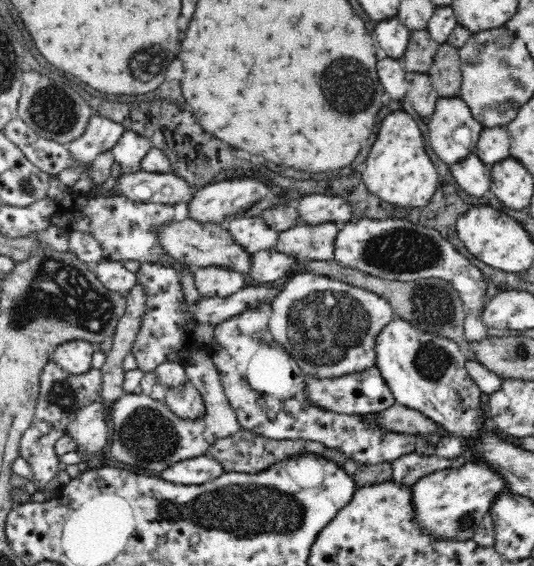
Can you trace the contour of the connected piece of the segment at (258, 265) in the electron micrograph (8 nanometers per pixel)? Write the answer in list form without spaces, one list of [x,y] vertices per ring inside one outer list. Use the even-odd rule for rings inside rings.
[[[276,249],[262,250],[250,254],[250,271],[248,274],[258,285],[284,279],[290,276],[290,267],[294,258]]]

